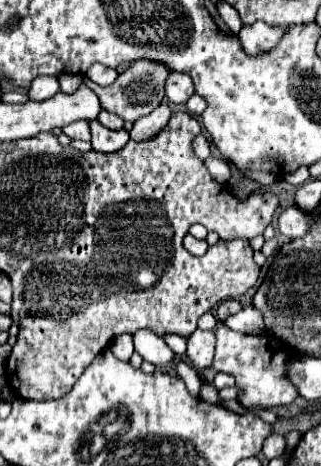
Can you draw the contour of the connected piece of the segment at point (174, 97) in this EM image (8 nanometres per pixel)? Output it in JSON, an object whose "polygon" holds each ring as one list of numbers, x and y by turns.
{"polygon":[[169,73,169,79,165,81,165,95,171,103,183,105,193,95,193,81,185,73]]}

